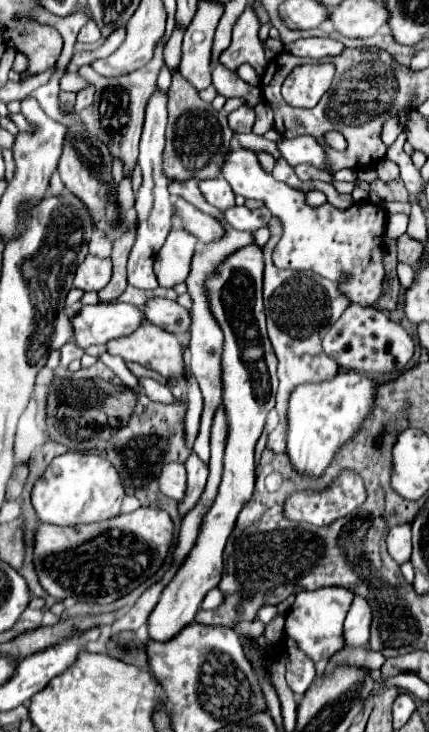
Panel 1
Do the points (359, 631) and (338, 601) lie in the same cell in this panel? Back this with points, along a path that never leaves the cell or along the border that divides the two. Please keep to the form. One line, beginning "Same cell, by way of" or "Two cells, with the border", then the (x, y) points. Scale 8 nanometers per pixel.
Two cells, with the border (343, 647), (342, 633), (344, 630), (344, 621), (347, 617), (347, 614), (349, 613), (349, 610), (351, 609), (351, 604), (354, 600), (354, 595)

